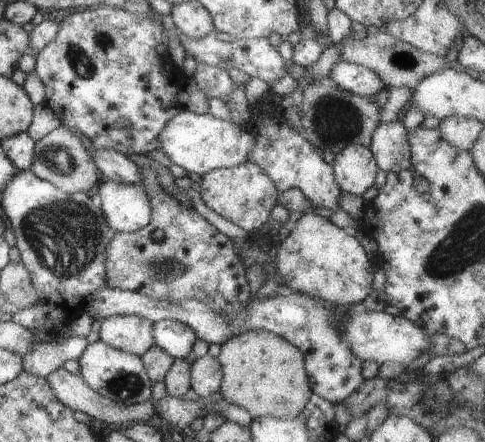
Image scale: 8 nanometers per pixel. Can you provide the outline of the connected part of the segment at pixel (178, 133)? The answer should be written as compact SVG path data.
M184 109L175 115L164 125L164 129L158 135L158 149L166 153L172 164L182 167L188 173L204 175L208 171L220 168L236 167L248 162L248 153L252 153L252 133L247 132L246 125L238 125L230 119L222 119L212 116L212 114L196 114Z

